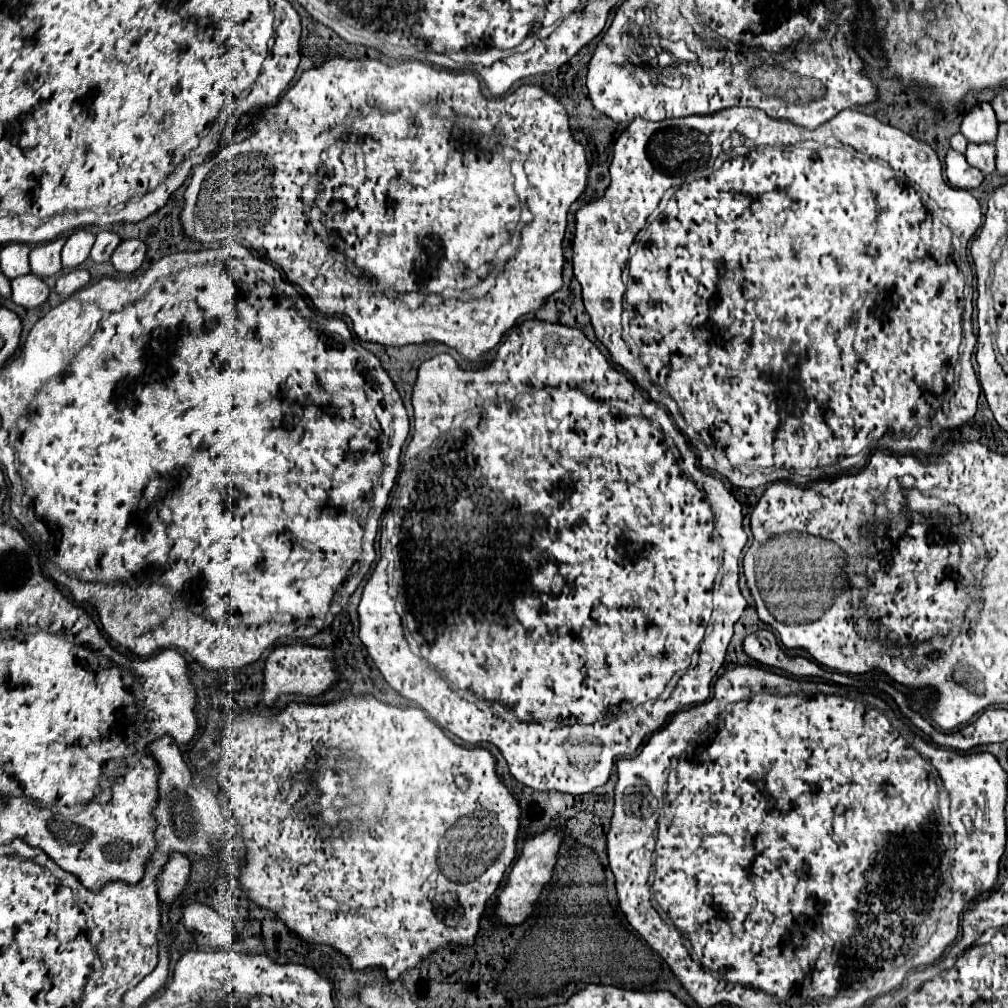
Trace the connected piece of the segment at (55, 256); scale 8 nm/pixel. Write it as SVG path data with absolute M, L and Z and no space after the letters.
M65 236L53 240L53 242L47 242L47 244L39 244L35 248L31 248L31 254L29 254L29 260L31 260L31 272L35 276L41 276L41 278L47 278L47 276L53 276L53 274L59 274L63 264L61 264L61 248L65 244Z

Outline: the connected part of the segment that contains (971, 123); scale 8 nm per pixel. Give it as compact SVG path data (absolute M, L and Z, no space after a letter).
M989 102L973 106L961 120L961 132L969 142L993 142L997 136L997 118Z

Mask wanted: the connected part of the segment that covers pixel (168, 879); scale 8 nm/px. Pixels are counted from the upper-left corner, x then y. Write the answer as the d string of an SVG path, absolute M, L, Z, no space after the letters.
M173 852L159 876L159 896L167 906L173 906L173 902L185 890L189 882L189 872L191 872L191 862L185 856Z

